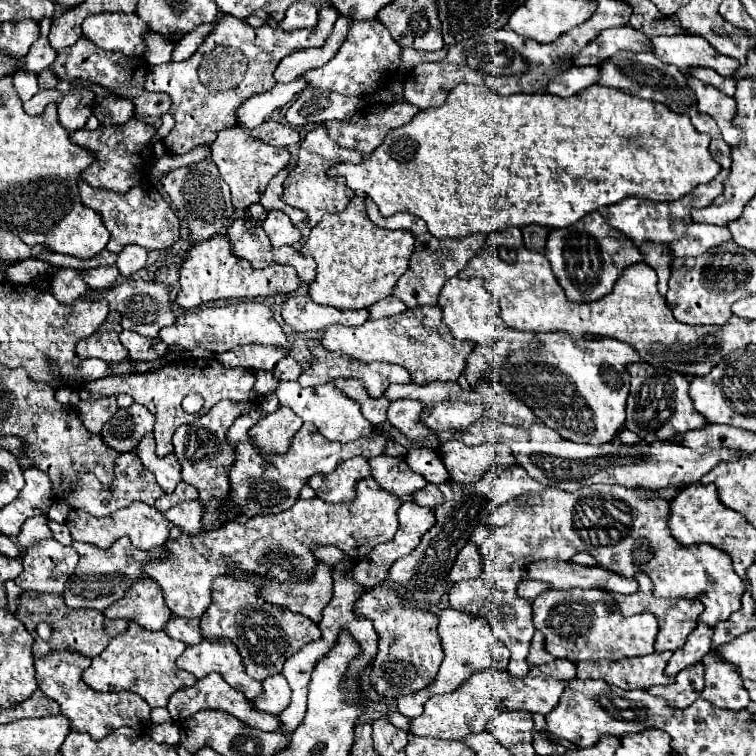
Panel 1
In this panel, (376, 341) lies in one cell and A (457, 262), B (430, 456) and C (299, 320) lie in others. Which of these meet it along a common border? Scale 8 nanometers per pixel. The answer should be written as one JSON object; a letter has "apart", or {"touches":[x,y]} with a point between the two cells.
{"A":{"touches":[422,305]},"B":"apart","C":{"touches":[347,325]}}

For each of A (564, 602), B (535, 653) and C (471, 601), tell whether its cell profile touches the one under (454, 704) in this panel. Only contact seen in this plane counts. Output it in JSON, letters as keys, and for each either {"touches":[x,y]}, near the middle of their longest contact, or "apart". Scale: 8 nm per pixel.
{"A":{"touches":[567,659]},"B":{"touches":[543,663]},"C":{"touches":[517,678]}}

